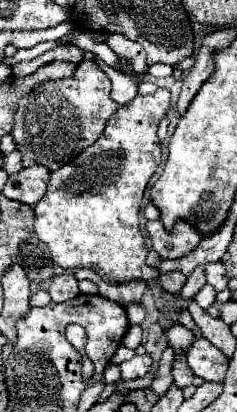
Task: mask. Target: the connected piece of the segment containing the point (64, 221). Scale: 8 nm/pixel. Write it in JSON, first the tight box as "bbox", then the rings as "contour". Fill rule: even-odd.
{"bbox":[35,89,169,285],"contour":[[[169,89],[137,95],[109,119],[97,143],[81,151],[75,161],[51,171],[47,193],[35,205],[35,233],[49,245],[55,265],[91,267],[117,285],[135,279],[151,281],[159,275],[159,269],[145,263],[147,245],[139,217],[147,183],[157,171],[157,161],[161,163],[157,125],[169,107]]]}

